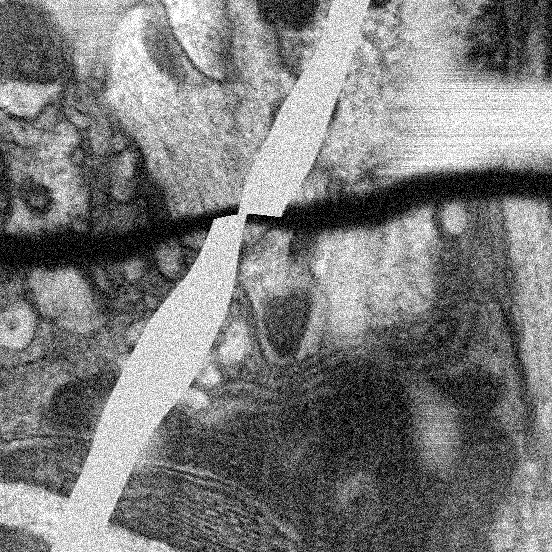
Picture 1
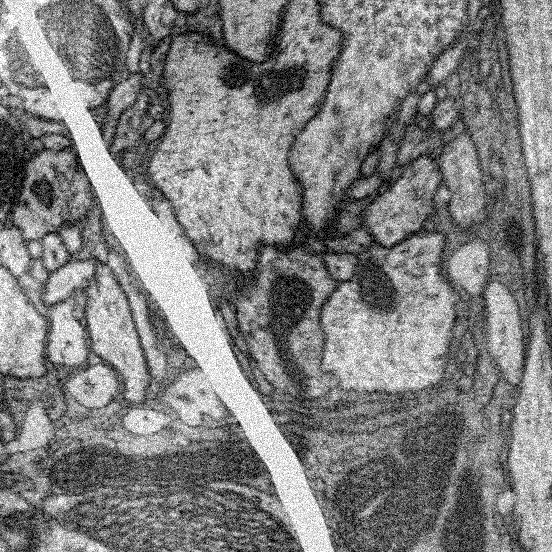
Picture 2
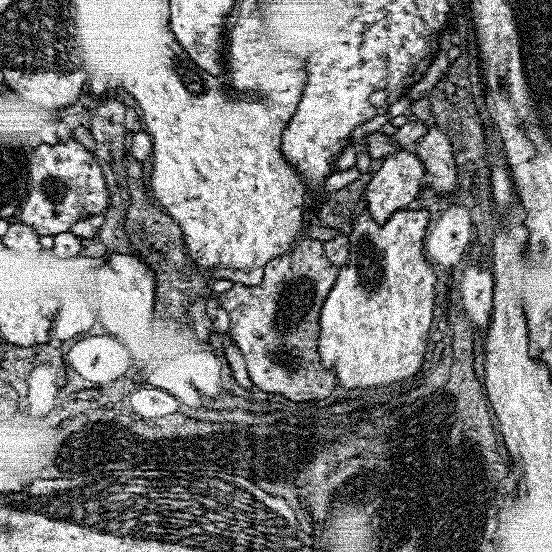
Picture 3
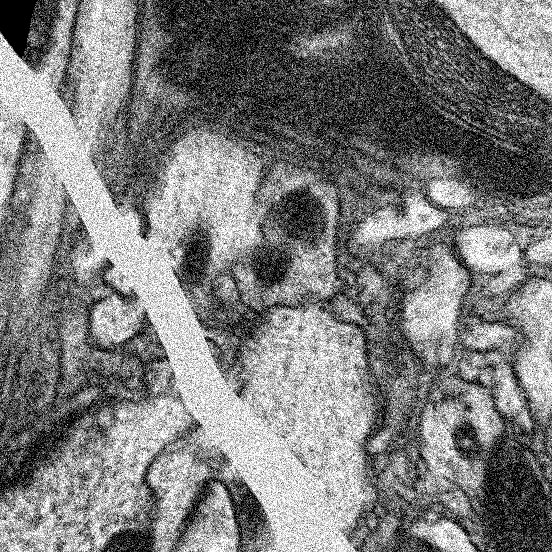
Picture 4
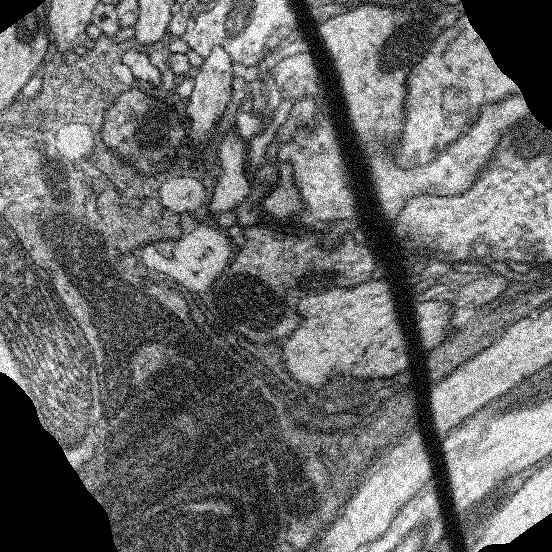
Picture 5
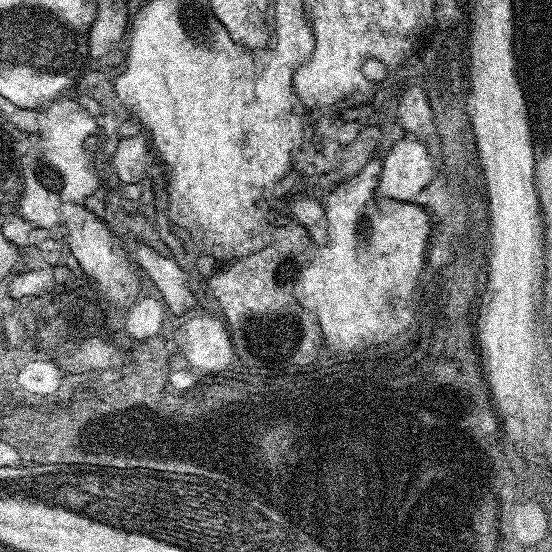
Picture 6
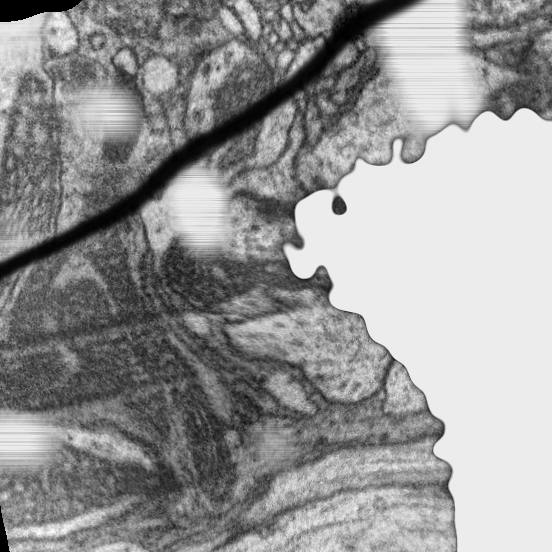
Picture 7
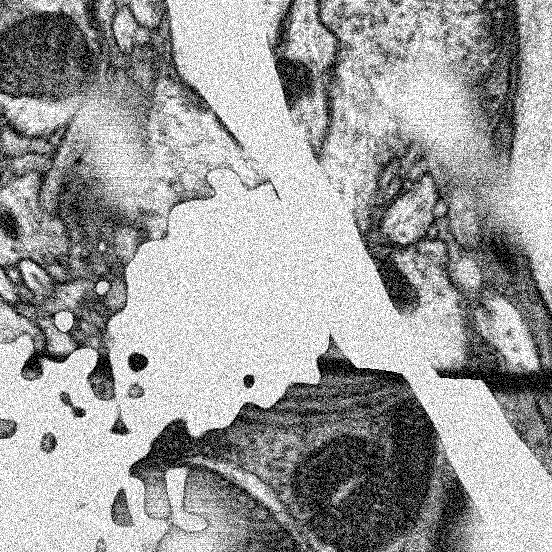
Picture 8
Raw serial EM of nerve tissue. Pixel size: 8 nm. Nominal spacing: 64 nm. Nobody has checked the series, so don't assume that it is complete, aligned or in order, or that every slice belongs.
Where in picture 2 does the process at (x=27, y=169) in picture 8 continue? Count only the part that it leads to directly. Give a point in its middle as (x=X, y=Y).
(x=52, y=142)

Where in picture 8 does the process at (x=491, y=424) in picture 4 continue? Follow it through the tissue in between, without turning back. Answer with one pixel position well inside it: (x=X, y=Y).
(x=16, y=227)

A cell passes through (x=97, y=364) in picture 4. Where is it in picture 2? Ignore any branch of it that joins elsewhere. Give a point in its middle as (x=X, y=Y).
(x=447, y=115)

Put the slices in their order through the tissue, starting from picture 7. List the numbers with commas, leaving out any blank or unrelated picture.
7, 5, 6, 1, 4, 3, 2, 8

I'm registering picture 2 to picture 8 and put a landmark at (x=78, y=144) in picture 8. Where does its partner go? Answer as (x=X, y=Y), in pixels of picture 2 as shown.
(x=119, y=122)

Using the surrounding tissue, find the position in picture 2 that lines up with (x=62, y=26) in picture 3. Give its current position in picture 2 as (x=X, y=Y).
(x=88, y=36)

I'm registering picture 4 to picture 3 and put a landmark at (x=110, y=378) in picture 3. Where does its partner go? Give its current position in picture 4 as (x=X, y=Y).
(x=488, y=226)

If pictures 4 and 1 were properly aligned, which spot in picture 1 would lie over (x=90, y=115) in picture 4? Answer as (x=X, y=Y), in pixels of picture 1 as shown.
(x=545, y=308)

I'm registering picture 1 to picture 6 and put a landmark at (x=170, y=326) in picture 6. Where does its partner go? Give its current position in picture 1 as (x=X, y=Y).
(x=153, y=281)

